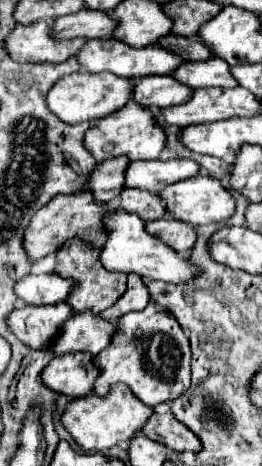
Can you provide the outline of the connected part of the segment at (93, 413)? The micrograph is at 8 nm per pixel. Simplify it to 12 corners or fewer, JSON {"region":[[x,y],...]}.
{"region":[[126,384],[74,398],[62,426],[84,450],[130,442],[152,416]]}

